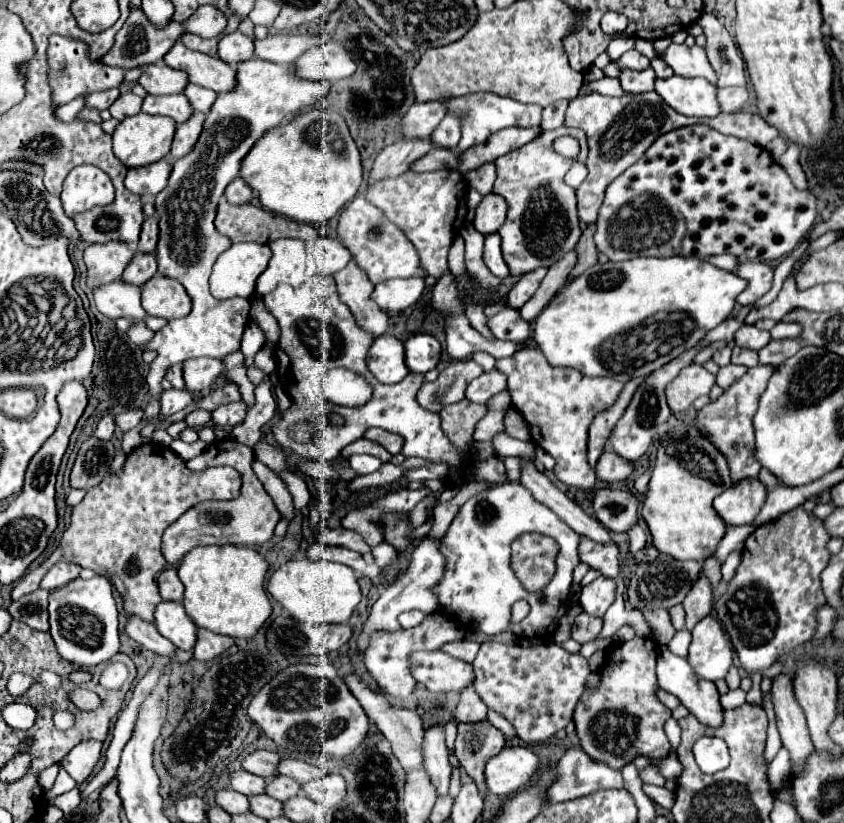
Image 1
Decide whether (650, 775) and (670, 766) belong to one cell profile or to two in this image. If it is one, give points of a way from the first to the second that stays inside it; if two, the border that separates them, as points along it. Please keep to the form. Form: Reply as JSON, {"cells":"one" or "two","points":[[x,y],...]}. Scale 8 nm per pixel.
{"cells":"two","points":[[650,765],[655,766],[658,769],[658,772],[667,781]]}

